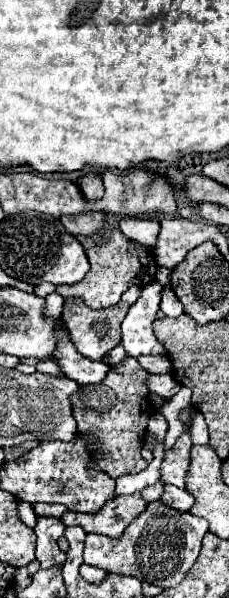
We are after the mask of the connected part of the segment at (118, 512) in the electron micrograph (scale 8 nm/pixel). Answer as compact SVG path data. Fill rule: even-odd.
M140 493L132 495L118 495L112 501L108 501L98 513L76 513L66 511L62 515L62 521L66 525L78 525L84 527L86 533L100 533L112 539L118 539L126 527L146 509L146 501Z

